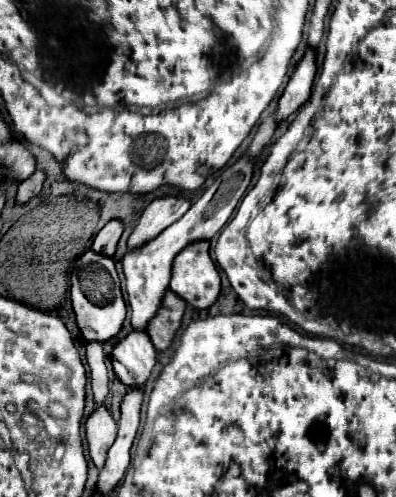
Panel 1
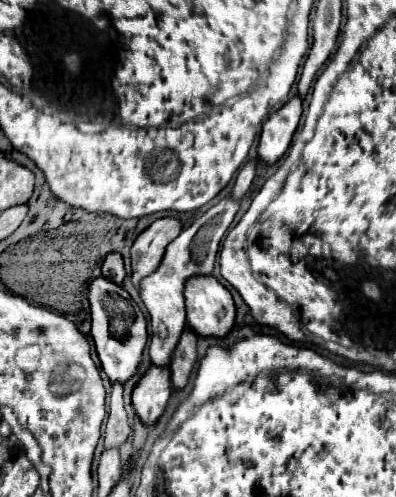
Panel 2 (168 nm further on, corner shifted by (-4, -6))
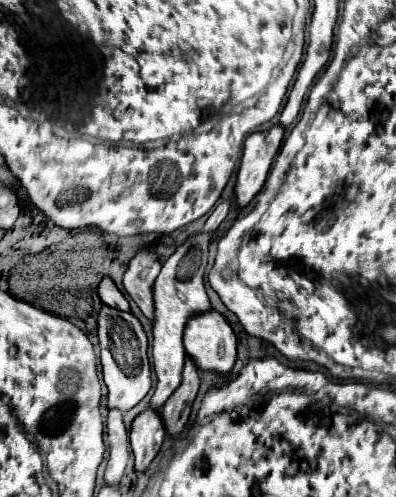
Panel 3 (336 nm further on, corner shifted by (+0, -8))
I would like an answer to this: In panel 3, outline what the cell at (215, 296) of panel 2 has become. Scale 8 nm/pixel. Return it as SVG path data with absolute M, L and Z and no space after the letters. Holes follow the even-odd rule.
M210 310L208 316L194 316L188 322L188 328L184 330L184 348L200 372L216 372L226 376L236 362L236 336L224 316L216 310Z

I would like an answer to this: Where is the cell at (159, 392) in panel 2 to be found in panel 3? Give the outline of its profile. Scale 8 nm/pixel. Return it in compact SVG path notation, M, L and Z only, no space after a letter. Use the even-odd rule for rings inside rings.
M150 408L144 410L138 418L132 422L130 430L130 446L134 454L134 470L144 472L154 456L158 454L162 442L164 442L164 426L158 412L152 412Z

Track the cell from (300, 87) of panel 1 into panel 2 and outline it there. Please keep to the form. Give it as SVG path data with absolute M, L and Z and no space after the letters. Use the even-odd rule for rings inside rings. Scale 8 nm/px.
M296 94L264 122L260 134L260 146L258 146L258 156L262 162L272 164L282 158L282 154L288 150L292 142L300 116L302 116L302 98L300 94Z

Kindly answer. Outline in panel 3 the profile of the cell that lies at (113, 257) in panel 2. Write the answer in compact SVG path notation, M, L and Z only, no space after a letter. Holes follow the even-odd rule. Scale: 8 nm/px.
M104 278L98 286L98 294L100 294L100 300L110 306L110 308L116 308L116 310L124 310L124 312L130 312L130 306L128 306L128 300L124 298L124 294L116 288L116 284L110 280L110 278Z

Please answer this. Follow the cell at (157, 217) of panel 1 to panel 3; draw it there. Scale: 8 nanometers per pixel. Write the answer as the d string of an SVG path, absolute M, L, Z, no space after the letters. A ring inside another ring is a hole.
M144 248L132 258L124 274L124 290L130 294L130 298L138 304L138 308L150 322L154 322L152 284L158 272L160 272L160 262L156 260L156 254Z

